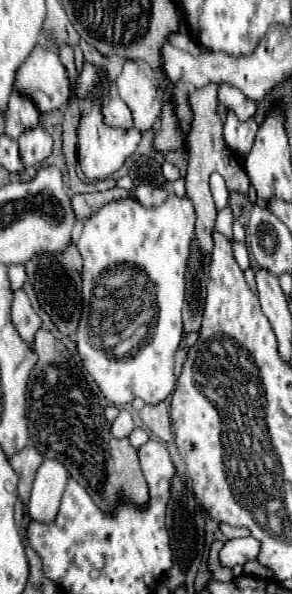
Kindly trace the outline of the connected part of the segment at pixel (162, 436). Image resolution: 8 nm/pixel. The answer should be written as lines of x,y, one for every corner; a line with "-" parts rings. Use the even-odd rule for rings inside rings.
165,402
157,404
157,406
145,406
139,412
141,420
147,424
147,428
163,442
171,442
173,434
171,434
171,420
169,420
169,408

